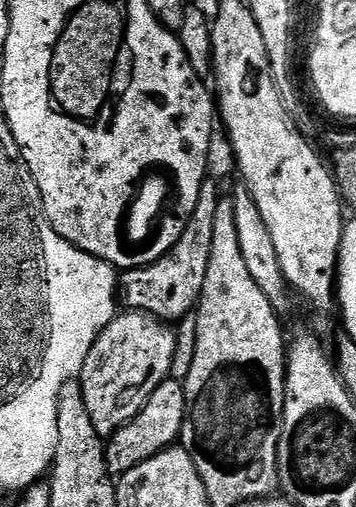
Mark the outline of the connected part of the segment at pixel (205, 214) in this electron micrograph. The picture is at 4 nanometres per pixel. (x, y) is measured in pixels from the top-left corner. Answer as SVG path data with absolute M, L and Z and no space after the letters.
M206 180L201 185L199 204L195 204L195 212L189 217L181 239L162 258L153 259L150 266L137 266L120 275L119 290L124 305L126 302L130 311L151 314L169 324L176 323L176 318L184 314L194 313L201 300L203 280L207 280L207 268L211 260L211 232L215 228L218 201L216 184L213 180Z

